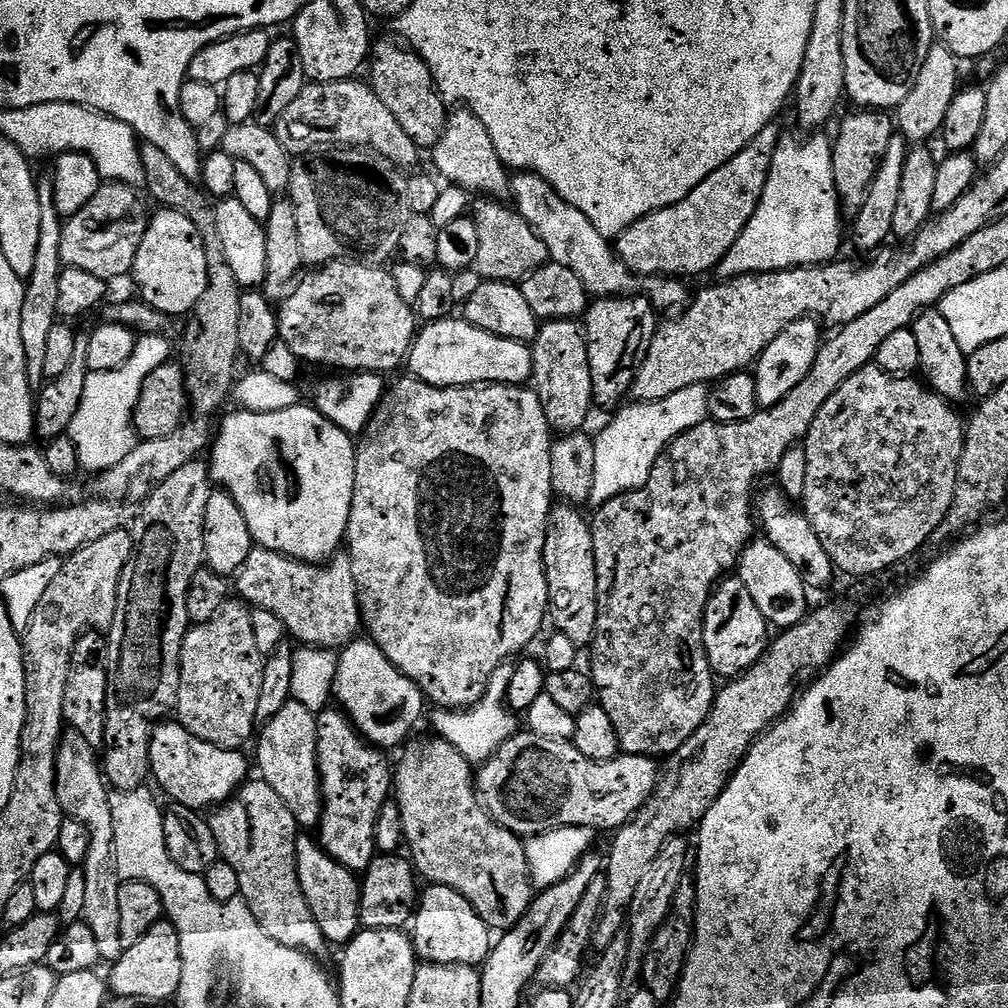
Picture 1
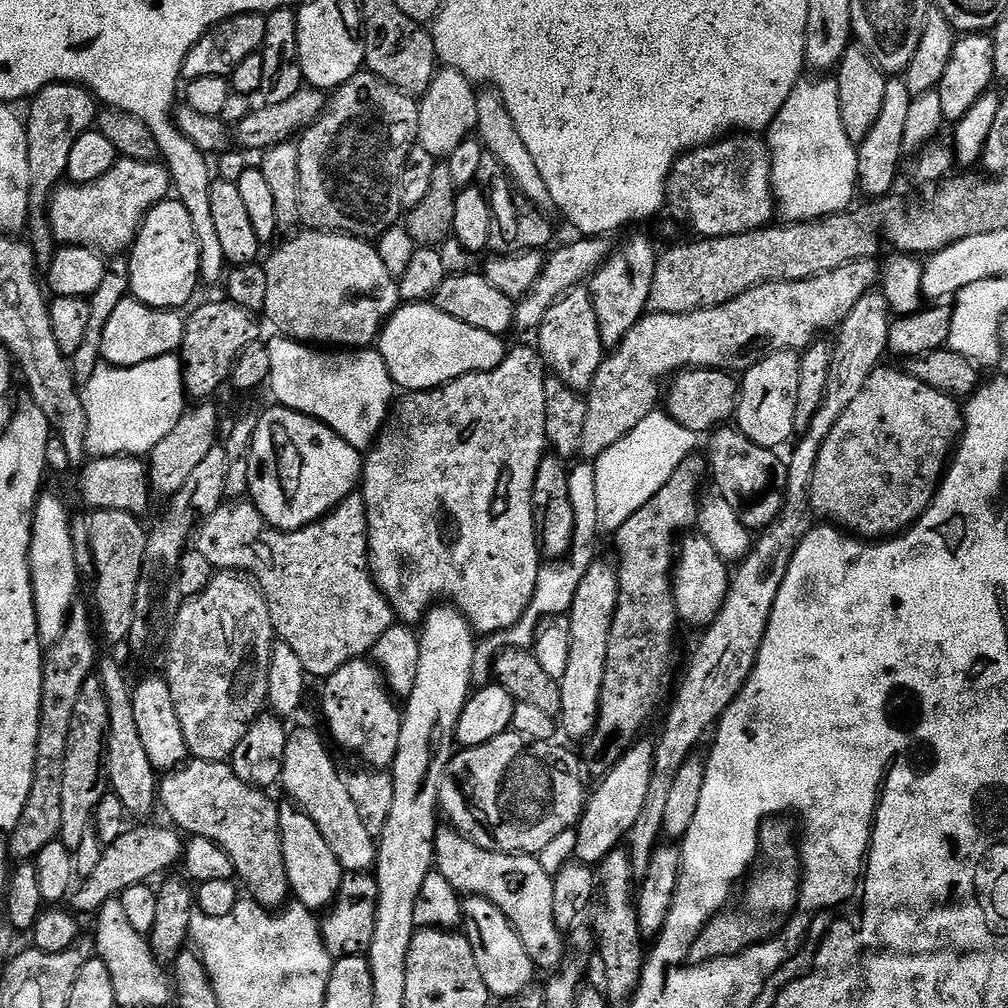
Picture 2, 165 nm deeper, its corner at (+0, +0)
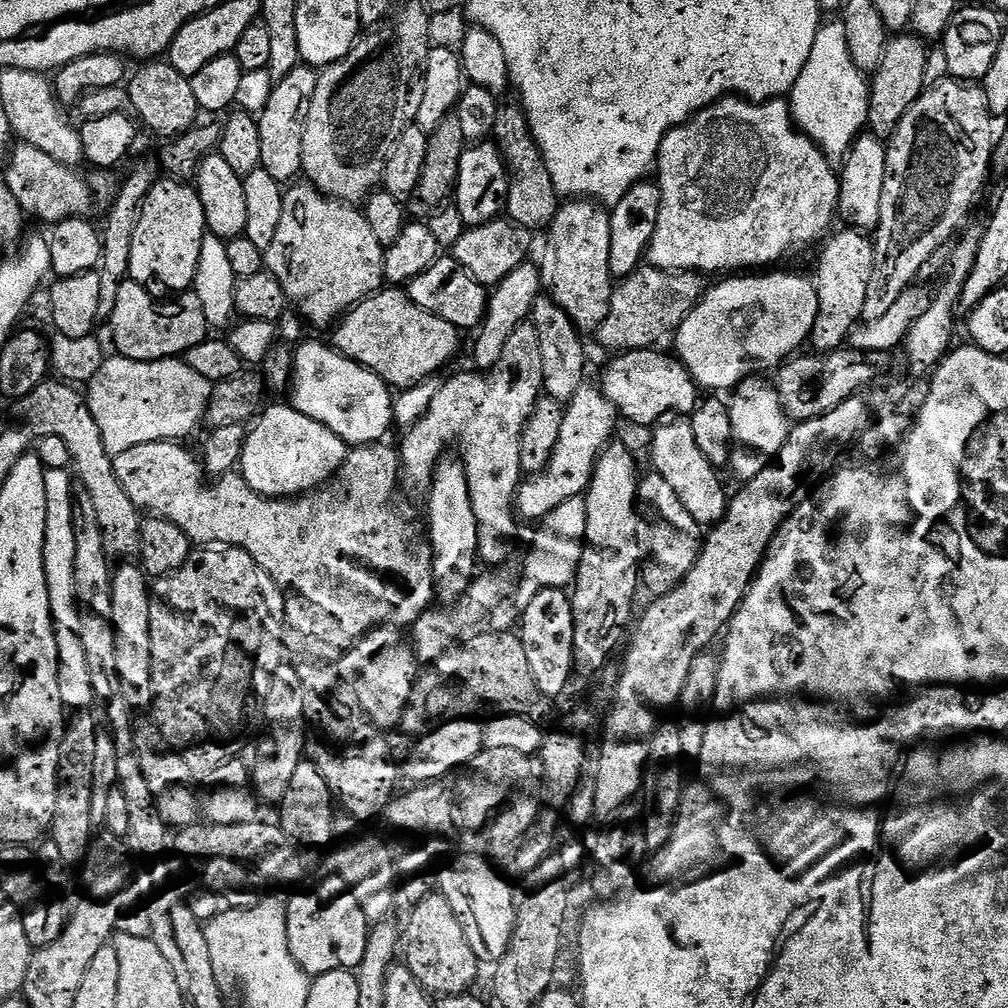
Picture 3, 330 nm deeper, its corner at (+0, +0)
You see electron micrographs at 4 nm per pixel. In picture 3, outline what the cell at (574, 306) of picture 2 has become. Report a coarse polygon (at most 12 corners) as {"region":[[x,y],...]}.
{"region":[[561,203],[538,260],[581,333],[610,310],[610,212]]}

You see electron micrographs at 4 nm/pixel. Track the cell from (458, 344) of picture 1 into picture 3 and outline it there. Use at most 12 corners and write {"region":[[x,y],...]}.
{"region":[[399,287],[357,304],[334,347],[403,390],[435,377],[461,333]]}

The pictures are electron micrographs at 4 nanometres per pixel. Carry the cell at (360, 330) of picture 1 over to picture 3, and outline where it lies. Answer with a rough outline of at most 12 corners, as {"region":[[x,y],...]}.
{"region":[[284,193],[264,267],[311,327],[385,287],[359,207]]}

